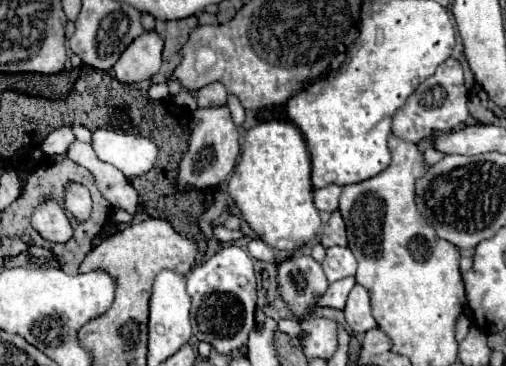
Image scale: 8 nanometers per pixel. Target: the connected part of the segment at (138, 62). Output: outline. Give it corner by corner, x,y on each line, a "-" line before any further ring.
142,33
132,45
122,53
118,63
112,67
114,75
120,83
140,83
158,73
162,65
162,39
158,33

